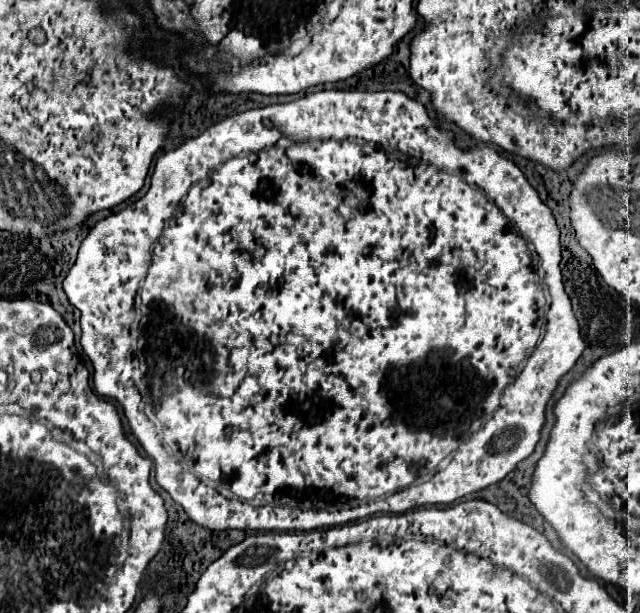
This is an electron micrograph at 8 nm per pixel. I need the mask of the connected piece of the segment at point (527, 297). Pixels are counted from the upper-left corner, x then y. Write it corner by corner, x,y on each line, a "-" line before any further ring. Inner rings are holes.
334,88
334,89
330,89
330,90
321,90
321,92
313,92
313,94
305,94
305,96
303,96
303,98
297,98
297,100
293,100
293,102
287,102
287,104
273,104
273,106
265,106
265,108
255,108
255,110
247,110
247,112
241,112
241,114
235,114
235,116
229,116
229,118
225,118
225,120
223,120
223,122
219,122
219,124
215,124
215,126
211,126
211,128
207,128
207,130
205,130
205,132
203,132
203,134
201,134
201,136
197,136
197,138
193,138
193,140
189,140
189,142
185,142
185,144
183,144
183,146
179,146
179,148
175,148
175,150
169,150
169,152
165,152
165,154
161,154
161,156
159,156
159,158
157,158
157,162
155,162
155,170
153,170
153,176
151,176
151,186
149,186
149,190
147,190
147,194
145,194
145,196
143,196
143,198
141,198
141,200
137,200
137,202
135,202
135,204
131,204
131,206
127,206
127,208
125,208
125,210
121,210
121,212
117,212
117,214
111,214
111,216
107,216
107,218
105,218
105,220
99,220
99,222
97,222
97,224
95,224
95,226
93,226
93,228
91,228
91,232
89,232
89,234
87,234
87,238
85,238
85,240
83,240
83,244
81,244
81,248
79,248
79,254
77,254
77,262
75,262
75,264
73,264
73,270
71,270
71,274
69,274
69,276
67,276
67,278
65,278
65,282
63,282
63,288
65,288
65,292
67,292
67,296
69,296
69,302
71,302
71,304
73,304
73,306
75,306
75,308
77,308
77,310
79,310
79,312
81,312
81,326
83,326
83,334
81,334
81,348
83,348
83,352
85,352
85,354
87,354
87,356
89,356
89,360
91,360
91,362
93,362
93,368
95,368
95,372
93,372
93,386
95,386
95,390
97,390
97,392
99,392
99,394
101,394
101,396
107,396
107,398
113,398
113,400
117,400
117,402
119,402
119,404
121,404
121,406
123,406
123,410
125,410
125,416
127,416
127,420
129,420
129,426
131,426
131,430
133,430
133,434
135,434
135,438
137,438
137,440
139,440
139,442
141,442
141,446
143,446
143,448
145,448
145,452
147,452
147,454
149,454
149,456
151,456
151,458
153,458
153,462
155,462
155,478
157,478
157,482
159,482
159,486
161,486
161,488
163,488
163,490
167,490
167,492
169,492
169,496
171,496
171,498
173,498
173,500
175,500
175,502
177,502
177,504
181,504
181,506
183,506
183,510
185,510
185,512
187,512
187,516
189,516
189,518
191,518
191,520
193,520
193,522
197,522
197,524
199,524
199,526
205,526
205,528
209,528
209,530
229,530
229,528
237,528
237,530
315,530
315,528
325,528
325,526
339,526
339,524
347,524
347,522
353,522
353,520
361,520
361,518
367,518
367,516
373,516
373,515
375,515
375,514
379,514
379,513
395,513
395,514
403,514
403,512
407,512
407,510
415,510
415,508
421,508
421,506
435,506
435,504
451,504
451,502
455,502
455,500
459,500
459,498
463,498
463,496
467,496
467,494
473,494
473,492
479,492
479,490
483,490
483,488
487,488
487,486
491,486
491,484
497,484
497,482
501,482
501,480
503,480
503,478
505,478
505,476
507,476
507,474
509,474
509,472
513,472
513,470
515,470
515,466
517,466
517,464
519,464
519,462
521,462
521,460
525,460
525,458
527,458
527,456
529,456
529,454
531,454
531,452
533,452
533,448
535,448
535,444
537,444
537,440
539,440
539,430
541,430
541,426
543,426
543,422
545,422
545,406
547,406
547,400
549,400
549,398
551,398
551,394
553,394
553,390
555,390
555,386
557,386
557,382
559,382
559,378
561,378
561,376
563,376
563,374
565,374
565,372
569,372
569,370
571,370
571,368
573,368
573,364
575,364
575,362
577,362
577,358
579,358
579,356
581,356
581,352
583,352
583,348
585,348
585,344
583,344
583,340
581,340
581,332
579,332
579,322
577,322
577,318
575,318
575,314
573,314
573,310
571,310
571,300
569,300
569,296
567,296
567,294
565,294
565,286
563,286
563,280
561,280
561,268
559,268
559,262
561,262
561,246
559,246
559,228
557,228
557,222
555,222
555,218
553,218
553,214
551,214
551,208
549,208
549,206
545,206
545,204
543,204
543,202
541,202
541,198
539,198
539,194
537,194
537,192
535,192
535,188
533,188
533,186
531,186
531,184
529,184
529,182
527,182
527,178
525,178
525,176
523,176
523,172
521,172
521,170
519,170
519,168
517,168
517,166
515,166
515,164
513,164
513,162
511,162
511,160
507,160
507,158
503,158
503,156
499,156
499,154
497,154
497,152
495,152
495,150
493,150
493,148
487,148
487,146
485,146
485,148
483,148
483,150
479,150
479,148
473,148
473,150
459,150
459,148
457,148
457,146
455,146
455,144
453,144
453,134
451,134
451,132
445,132
445,130
439,130
439,128
437,128
437,126
435,126
435,122
433,122
433,120
431,120
431,118
429,118
429,114
427,114
427,110
425,110
425,106
423,106
423,104
419,104
419,102
415,102
415,100
411,100
411,98
407,98
407,96
405,96
405,94
403,94
403,92
395,92
395,91
391,91
391,90
388,90
388,91
376,91
376,92
367,92
367,91
358,91
358,90
353,90
353,91
347,91
347,90
339,90
339,89
336,89
336,88
-
241,156
243,156
243,160
245,160
245,162
247,162
247,166
245,166
245,168
243,168
243,166
241,166
-
469,172
471,172
471,186
469,186
469,182
467,182
467,180
465,180
465,178
467,178
467,174
469,174
-
527,242
528,242
528,243
529,243
529,244
532,244
532,245
533,245
533,246
534,246
534,248
535,248
535,251
536,251
536,255
537,255
537,257
538,257
538,258
537,258
537,259
534,259
534,261
535,261
535,262
538,262
538,263
540,263
540,268
536,268
536,267
535,267
535,262
533,262
533,254
531,254
531,252
529,252
529,248
527,248
-
143,278
145,278
145,282
143,282
143,286
141,286
141,298
143,298
143,302
141,302
141,322
137,322
137,324
133,324
133,332
131,332
131,320
133,320
133,312
135,312
135,294
137,294
137,290
138,290
138,289
139,289
139,284
140,284
140,282
141,282
141,280
143,280
-
543,289
544,289
544,290
545,290
545,291
546,291
546,290
548,290
548,292
551,292
551,295
550,295
550,297
551,297
551,298
553,298
553,302
551,302
551,300
550,300
550,305
549,305
549,307
548,307
548,309
547,309
547,301
545,301
545,300
546,300
546,298
545,298
545,293
544,293
544,296
543,296
-
187,340
193,340
193,342
191,342
191,344
189,344
189,346
187,346
187,350
189,350
189,348
191,348
191,352
204,352
204,353
203,353
203,354
202,354
202,360
201,360
201,366
199,366
199,370
191,370
191,372
189,372
189,374
187,374
187,376
183,376
183,377
182,377
182,374
181,374
181,373
179,373
179,366
181,366
181,364
183,364
183,344
187,344
-
137,388
150,388
150,395
151,395
151,390
152,390
152,396
149,396
149,394
147,394
147,400
145,400
145,401
144,401
144,400
143,400
143,398
142,398
142,396
141,396
141,394
140,394
140,393
139,393
139,390
137,390

